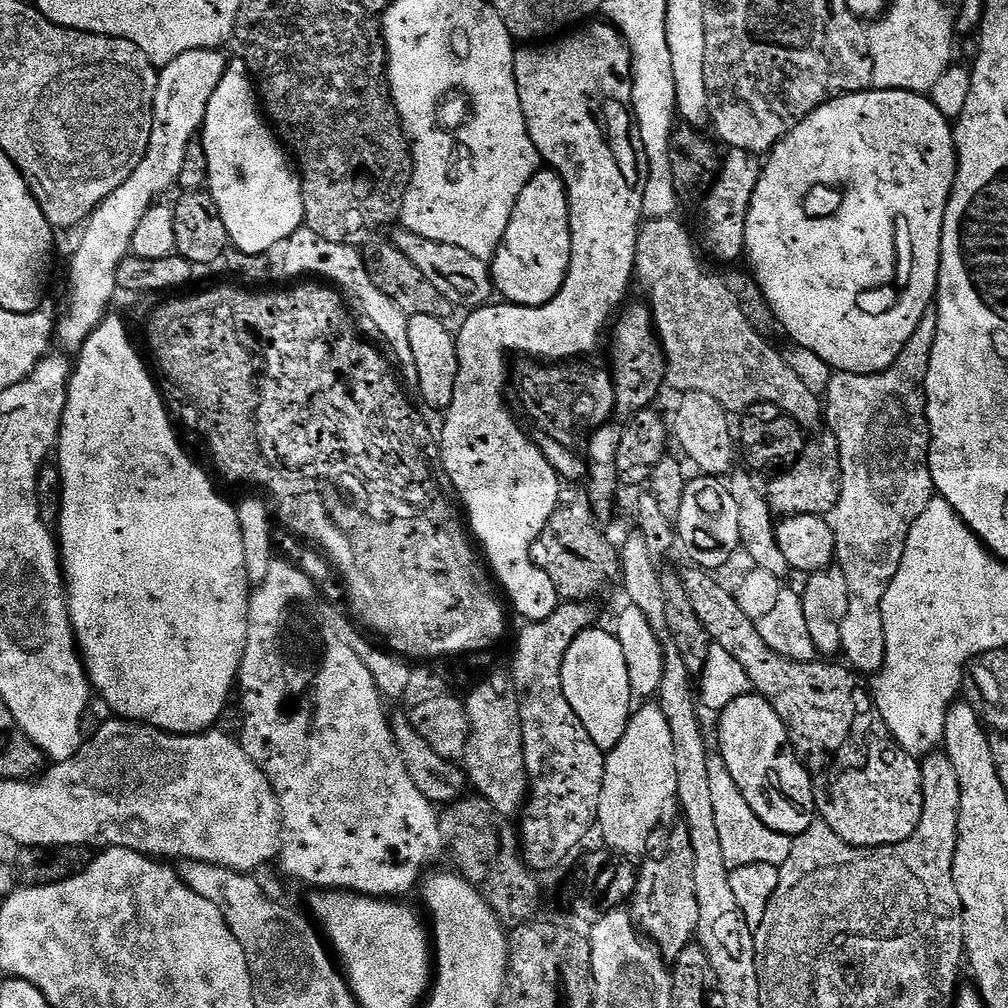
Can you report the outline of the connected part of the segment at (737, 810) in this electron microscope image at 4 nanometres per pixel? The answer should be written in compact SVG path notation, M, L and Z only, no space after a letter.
M709 755L708 769L710 795L714 797L714 822L718 822L718 838L722 842L722 854L729 869L751 864L784 864L786 858L790 858L793 837L770 830L756 817L746 798L742 798L730 770L726 770L726 762L720 755Z

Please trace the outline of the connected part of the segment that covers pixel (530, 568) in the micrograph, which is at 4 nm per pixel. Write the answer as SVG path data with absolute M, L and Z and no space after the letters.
M611 22L603 23L589 23L587 26L584 26L589 26L589 28L581 27L579 30L576 30L581 30L581 32L573 31L571 34L568 34L573 34L573 36L565 35L563 38L560 38L565 38L565 40L560 40L557 44L544 44L541 48L532 48L536 46L520 46L516 49L514 78L518 86L518 102L522 102L522 114L526 118L526 130L530 134L530 142L534 142L541 161L551 171L556 172L563 178L564 189L568 191L568 217L570 218L570 242L572 243L570 266L568 267L566 278L562 282L562 290L558 290L558 294L554 298L550 298L550 302L546 302L542 306L531 308L530 306L518 306L517 304L507 302L499 302L500 304L489 302L467 313L468 317L465 318L460 332L457 331L455 333L458 372L456 381L454 382L453 402L443 413L444 429L440 432L440 460L444 463L445 474L452 479L452 484L456 487L456 492L460 495L460 500L464 503L465 510L468 511L469 521L467 520L467 523L470 525L471 535L475 537L478 544L478 539L480 539L481 545L479 544L479 547L482 549L482 552L482 547L484 547L484 552L488 555L489 560L487 563L490 565L498 584L498 579L500 579L501 585L499 584L499 587L501 589L504 587L508 591L508 596L512 599L512 604L516 607L517 614L528 616L524 618L531 618L532 620L545 620L547 616L554 614L558 603L558 597L554 590L554 582L550 582L550 578L546 578L544 571L532 560L532 544L538 538L538 534L542 534L546 522L556 513L557 508L562 503L562 497L560 497L562 481L560 475L554 470L554 466L550 466L550 462L546 462L546 458L542 458L542 450L538 450L538 446L532 441L531 435L527 431L524 433L516 425L516 420L512 417L512 412L508 409L507 402L504 401L504 379L506 382L510 376L509 361L507 360L506 362L504 359L507 358L508 352L518 352L514 354L523 354L525 357L535 358L541 362L571 361L573 358L587 357L587 352L592 352L599 346L600 335L603 332L605 335L614 313L625 303L626 297L624 295L628 292L628 283L633 283L636 270L636 243L638 242L642 213L644 211L646 161L640 131L636 125L636 118L632 114L632 55L628 49L628 43L624 41L624 37L620 34L620 29Z

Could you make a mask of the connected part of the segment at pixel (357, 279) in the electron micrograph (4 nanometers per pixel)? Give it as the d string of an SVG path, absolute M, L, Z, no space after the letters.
M302 226L297 232L290 234L288 240L279 245L278 251L271 257L270 268L273 273L281 272L284 276L292 276L295 272L313 272L316 276L325 276L326 279L333 280L333 282L328 282L335 285L341 293L349 292L356 299L357 306L364 311L365 318L380 331L381 338L392 347L391 355L394 357L399 379L405 385L412 386L417 383L418 367L415 366L407 330L409 315L402 311L390 297L382 294L382 290L378 290L378 286L374 286L364 265L364 257L359 247L338 242L326 242L326 238L318 238L318 234L314 234L314 230Z

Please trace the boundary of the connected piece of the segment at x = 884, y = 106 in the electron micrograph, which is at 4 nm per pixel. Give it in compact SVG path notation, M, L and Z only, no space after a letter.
M893 88L852 92L848 96L826 102L820 108L815 108L805 120L801 120L799 126L772 149L750 202L744 250L751 276L756 279L770 310L778 318L786 336L788 332L793 345L818 354L818 358L822 358L822 362L826 362L836 372L859 376L885 372L896 361L898 354L902 354L902 346L910 342L914 330L918 330L918 322L922 322L926 310L933 307L936 298L936 283L940 277L942 226L955 177L956 142L953 125L927 95Z

